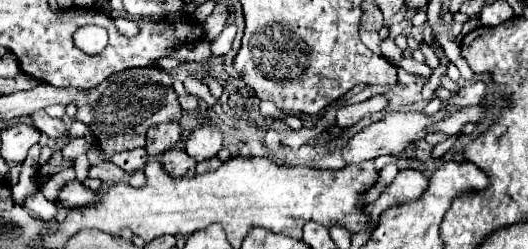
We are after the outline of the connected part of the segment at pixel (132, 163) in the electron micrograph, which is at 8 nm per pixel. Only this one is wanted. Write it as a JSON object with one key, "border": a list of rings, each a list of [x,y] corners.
{"border":[[[141,147],[115,153],[110,161],[125,170],[125,172],[130,173],[145,167],[148,161],[148,154],[145,147]]]}

